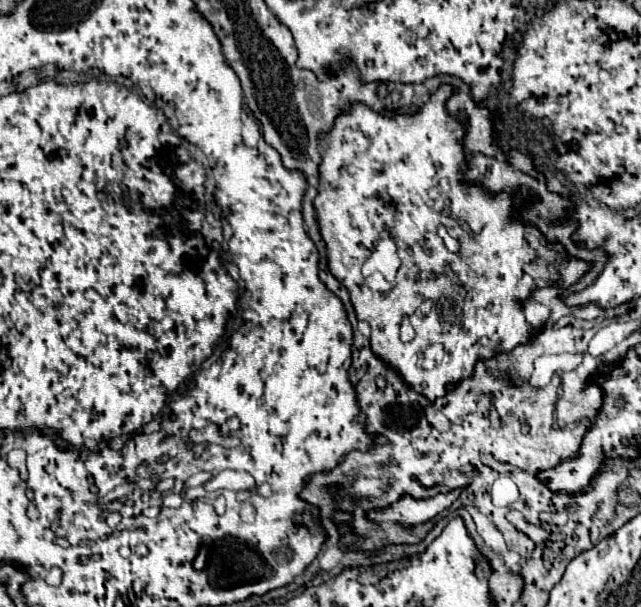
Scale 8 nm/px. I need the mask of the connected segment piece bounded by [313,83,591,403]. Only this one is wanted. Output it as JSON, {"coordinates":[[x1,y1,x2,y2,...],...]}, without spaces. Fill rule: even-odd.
{"coordinates":[[443,83,429,97,429,101,419,105,417,111,411,115,397,113,395,109,379,113,367,107,365,103,349,103,347,109,335,117,333,127,325,133,319,133,319,141,329,139,329,145,321,153,319,187,317,187,317,197,313,201,319,233,327,243,329,271,349,291,357,317,371,325,369,339,371,338,373,353,381,361,385,361,409,387,413,387,417,393,427,397,431,403,447,395,449,383,455,385,455,383,461,383,461,379,473,377,473,369,479,361,493,359,499,353,509,353,519,345,531,343,531,337,543,329,543,323,531,325,525,319,525,305,529,303,535,289,549,287,549,285,567,289,575,285,591,269,589,261,569,255,561,243,555,243,557,255,553,251,553,263,543,259,531,247,531,243,537,243,537,241,529,241,527,235,535,233,537,229,525,223,521,219,521,213,525,211,527,203,537,201,539,195,521,197,519,191,487,193,487,189,481,183,465,179,463,171,469,169,469,163,465,159,465,135,467,135,469,125,467,125,467,117,449,115,445,105,453,93,455,93,455,87],[431,199,439,199,439,211,443,207,449,207,453,217,441,217,441,213,435,213,435,207,429,205],[457,219,461,219,465,227,471,229,473,239,461,229],[439,225,447,225,449,235,461,243,461,255,447,253,443,241,435,235,435,229],[383,227,393,227,393,239,399,245,399,257,403,261,403,265,397,271,395,281,391,283,373,281,371,277,361,275,361,265,371,255,377,235],[427,299,433,303,433,309,427,317,419,317,417,309],[403,317,409,317,413,327,417,329,415,341,403,343,399,339],[481,337,489,337,491,341,489,347,483,347,479,343],[435,341,445,345,447,355,443,357,437,369,433,371,419,369,417,353,425,345,435,343]]}

